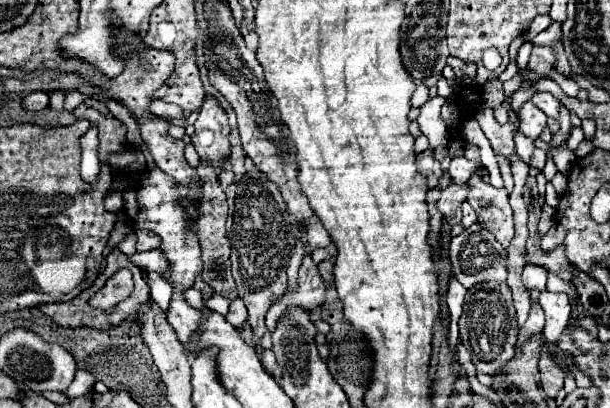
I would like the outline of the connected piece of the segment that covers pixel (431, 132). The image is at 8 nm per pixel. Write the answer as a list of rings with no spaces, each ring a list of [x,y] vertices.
[[[433,96],[429,98],[423,106],[421,106],[421,114],[417,118],[419,126],[421,126],[421,132],[429,138],[429,144],[431,148],[435,146],[447,146],[449,142],[449,132],[447,128],[443,126],[443,120],[439,116],[439,110],[441,106],[445,104],[447,100],[441,98],[441,96]]]

